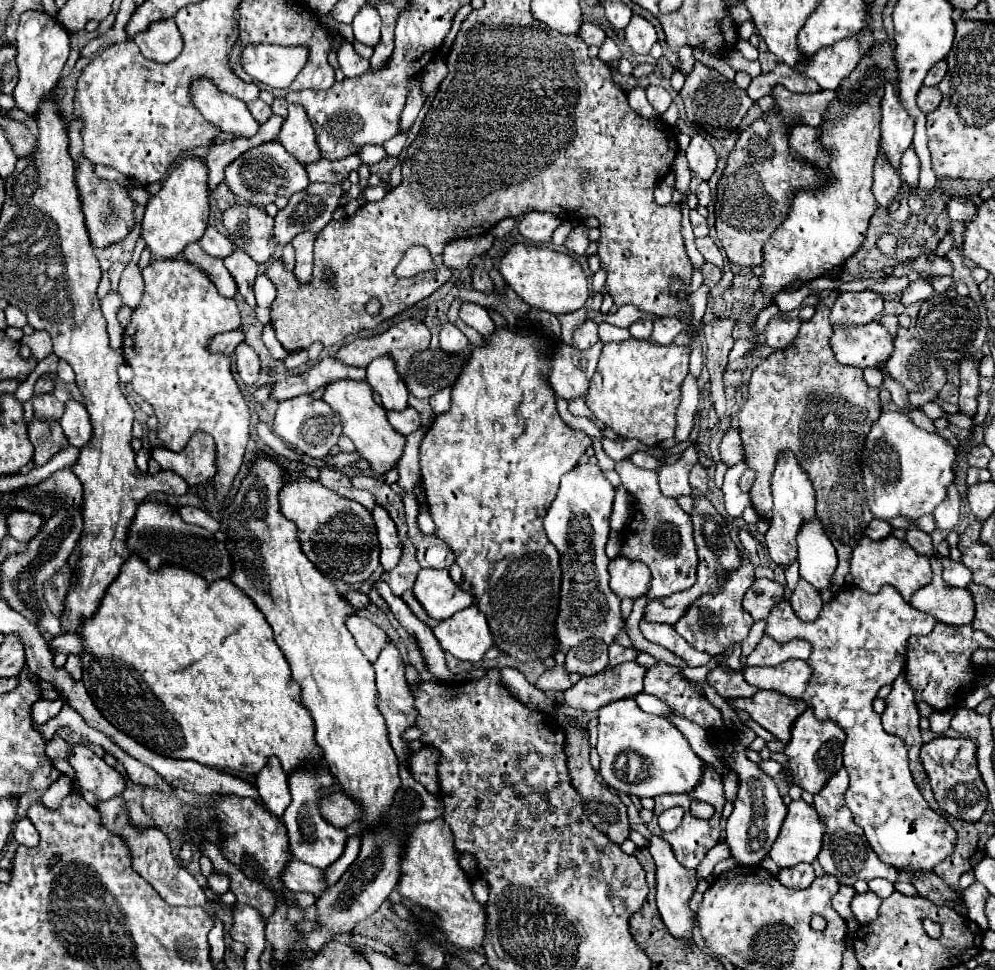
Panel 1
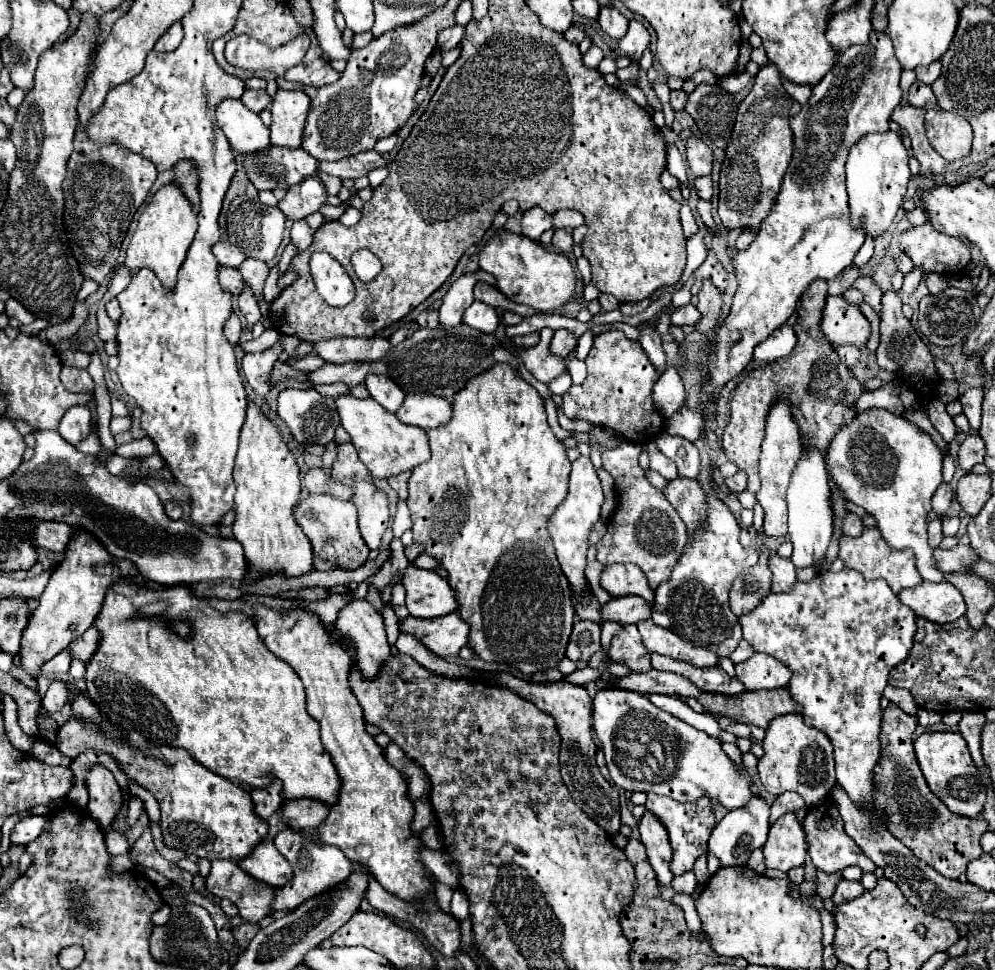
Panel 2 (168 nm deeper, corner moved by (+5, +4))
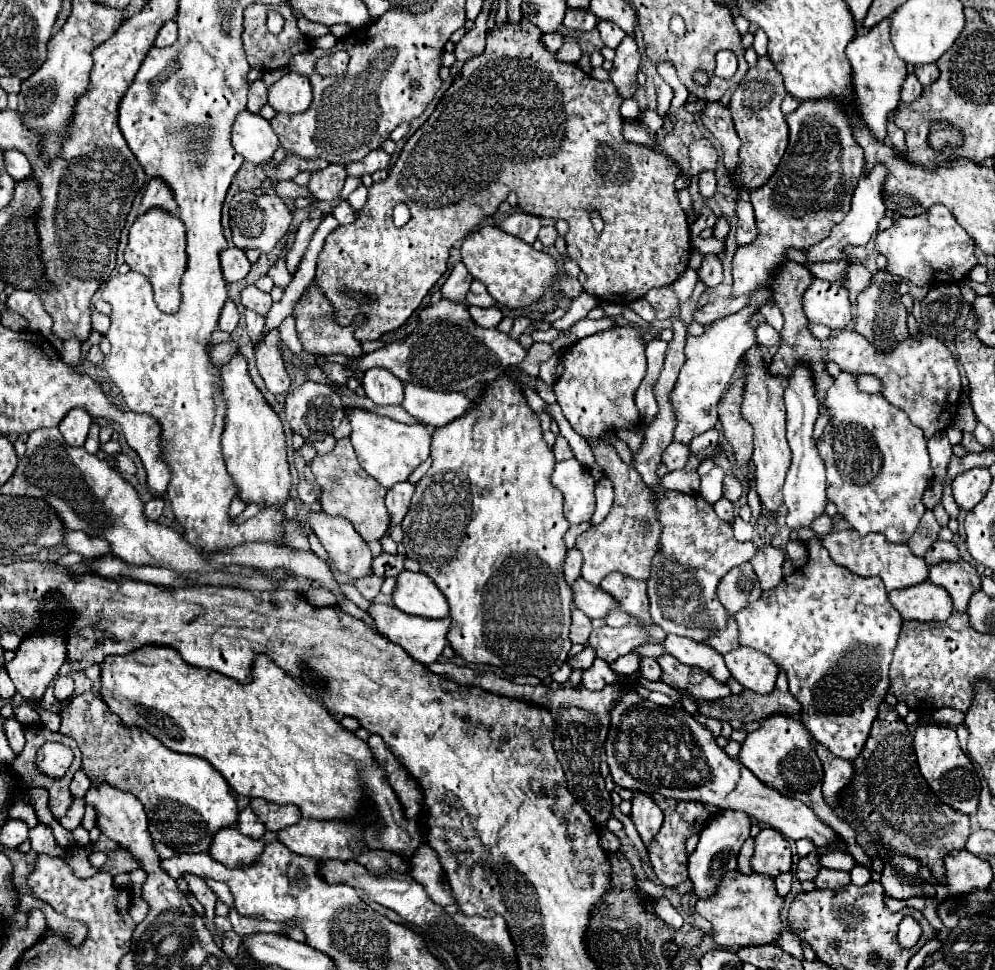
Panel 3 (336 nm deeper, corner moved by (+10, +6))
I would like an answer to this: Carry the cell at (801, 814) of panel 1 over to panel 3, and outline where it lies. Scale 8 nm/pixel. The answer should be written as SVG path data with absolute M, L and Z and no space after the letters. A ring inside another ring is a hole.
M773 827L761 829L761 833L755 837L755 855L751 859L753 871L777 877L779 873L791 871L791 863L791 843Z

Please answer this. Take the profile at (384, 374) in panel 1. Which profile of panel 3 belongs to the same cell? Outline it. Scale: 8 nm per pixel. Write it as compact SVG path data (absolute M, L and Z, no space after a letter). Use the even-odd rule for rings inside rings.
M385 369L365 371L361 385L375 405L401 405L403 401L403 383Z

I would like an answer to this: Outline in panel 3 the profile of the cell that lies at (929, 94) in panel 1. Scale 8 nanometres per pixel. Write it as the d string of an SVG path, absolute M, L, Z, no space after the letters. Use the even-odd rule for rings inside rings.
M907 75L905 83L903 83L903 87L901 87L901 101L903 101L903 103L913 103L915 99L921 97L921 91L923 91L923 87L921 87L921 83L917 81L917 77L915 77L915 75Z

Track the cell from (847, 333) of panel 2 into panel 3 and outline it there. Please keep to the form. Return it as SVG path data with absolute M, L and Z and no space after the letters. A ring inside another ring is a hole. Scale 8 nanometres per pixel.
M813 279L809 291L805 291L803 311L811 323L825 325L833 331L849 329L853 321L847 289L821 279Z

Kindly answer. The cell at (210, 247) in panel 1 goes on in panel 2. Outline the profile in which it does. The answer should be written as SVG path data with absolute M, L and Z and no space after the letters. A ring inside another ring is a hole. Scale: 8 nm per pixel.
M220 241L218 245L214 245L214 255L222 267L232 267L232 269L238 269L246 261L246 255L228 241Z

